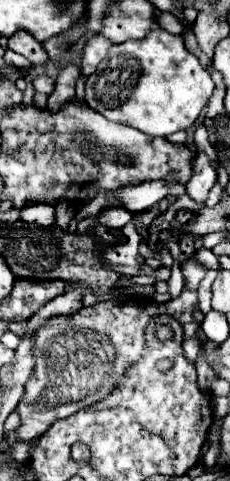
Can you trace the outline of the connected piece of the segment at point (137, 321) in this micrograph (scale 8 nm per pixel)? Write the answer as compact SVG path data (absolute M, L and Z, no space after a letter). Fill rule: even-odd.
M189 258L181 264L181 270L187 284L183 294L175 300L161 304L141 298L127 298L119 304L117 300L103 300L95 302L93 306L85 306L71 316L53 316L41 328L37 328L37 348L33 348L35 368L17 406L21 416L17 434L21 436L21 442L43 436L53 422L107 398L111 390L123 382L127 368L141 358L145 348L145 326L149 324L151 316L169 314L181 322L185 330L183 352L191 362L195 362L201 342L195 334L197 322L193 320L191 308L197 302L197 286L207 274L207 268L195 258Z

